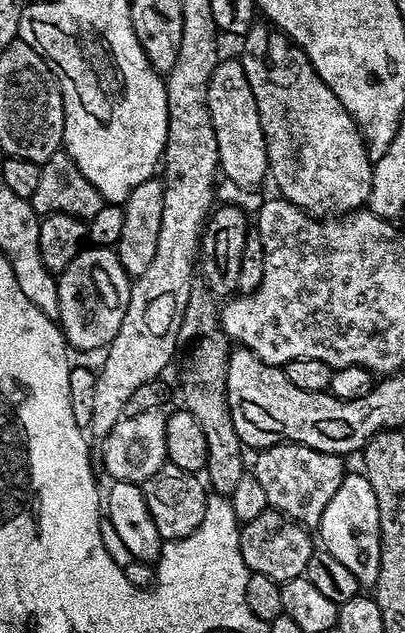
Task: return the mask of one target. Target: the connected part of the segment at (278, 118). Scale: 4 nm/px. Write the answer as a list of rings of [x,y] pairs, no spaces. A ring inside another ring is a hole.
[[[263,22],[253,23],[243,36],[241,43],[243,44],[241,46],[241,53],[239,53],[239,59],[243,66],[243,70],[245,70],[245,76],[247,76],[247,80],[249,81],[251,91],[253,91],[253,96],[255,96],[260,124],[266,142],[266,152],[268,154],[269,164],[268,173],[270,179],[274,180],[276,186],[279,188],[278,193],[289,202],[305,211],[305,213],[313,215],[313,217],[326,218],[330,216],[343,216],[364,207],[368,203],[371,180],[373,179],[373,160],[368,151],[368,145],[364,139],[360,126],[357,125],[354,118],[351,117],[345,108],[343,108],[338,97],[331,92],[331,88],[329,88],[327,84],[323,84],[323,80],[318,76],[318,73],[315,72],[314,66],[310,62],[310,58],[301,48],[294,45],[293,42],[290,42],[281,31],[274,31]]]

